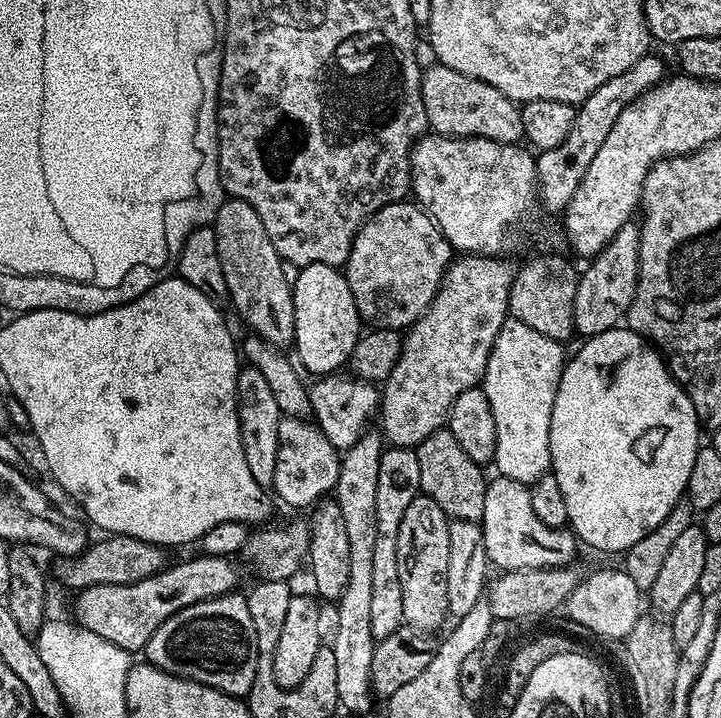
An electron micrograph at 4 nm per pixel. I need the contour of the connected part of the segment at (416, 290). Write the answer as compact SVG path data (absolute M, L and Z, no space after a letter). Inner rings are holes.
M408 203L387 204L375 212L356 233L348 255L348 285L354 294L361 321L372 328L404 330L415 324L431 307L444 283L446 269L454 260L454 249L445 240L444 233L437 228L435 220L423 208Z

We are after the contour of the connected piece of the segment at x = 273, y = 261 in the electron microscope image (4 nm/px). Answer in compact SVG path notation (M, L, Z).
M228 198L221 203L214 217L216 241L218 242L218 258L222 266L224 281L228 287L227 299L232 299L232 304L246 318L247 322L254 326L253 331L269 343L284 346L284 343L295 341L294 334L294 302L290 276L287 276L286 265L280 259L278 250L274 250L274 242L270 242L270 234L266 234L266 226L262 226L262 218L244 200Z

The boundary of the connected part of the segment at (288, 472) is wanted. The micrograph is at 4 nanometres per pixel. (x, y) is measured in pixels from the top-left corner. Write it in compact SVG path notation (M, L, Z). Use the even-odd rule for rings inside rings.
M281 415L278 422L278 466L274 468L274 492L277 492L288 504L293 504L296 508L304 508L307 504L315 505L321 498L335 489L340 473L341 453L322 434L322 430L311 419L304 416Z

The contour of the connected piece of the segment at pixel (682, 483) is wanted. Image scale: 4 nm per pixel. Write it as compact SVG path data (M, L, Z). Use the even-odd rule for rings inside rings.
M617 326L597 336L589 336L583 343L584 345L573 356L571 353L570 359L564 365L562 378L558 382L558 394L554 398L554 410L550 418L550 458L552 459L550 472L555 476L558 486L562 486L562 495L566 497L568 503L566 512L571 531L583 543L585 540L590 547L597 548L600 552L620 554L630 546L634 546L638 538L650 534L650 530L654 530L654 526L658 526L658 522L662 522L662 518L666 518L666 514L670 514L670 510L674 510L676 503L682 499L682 490L686 489L687 483L690 482L694 458L702 445L700 439L702 425L683 386L669 372L663 355L631 328Z

